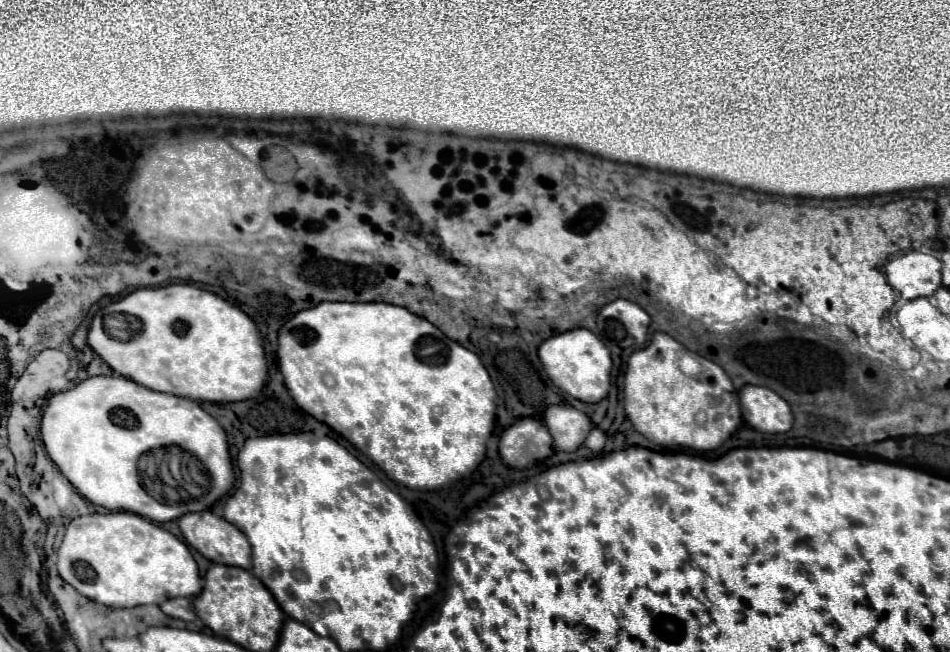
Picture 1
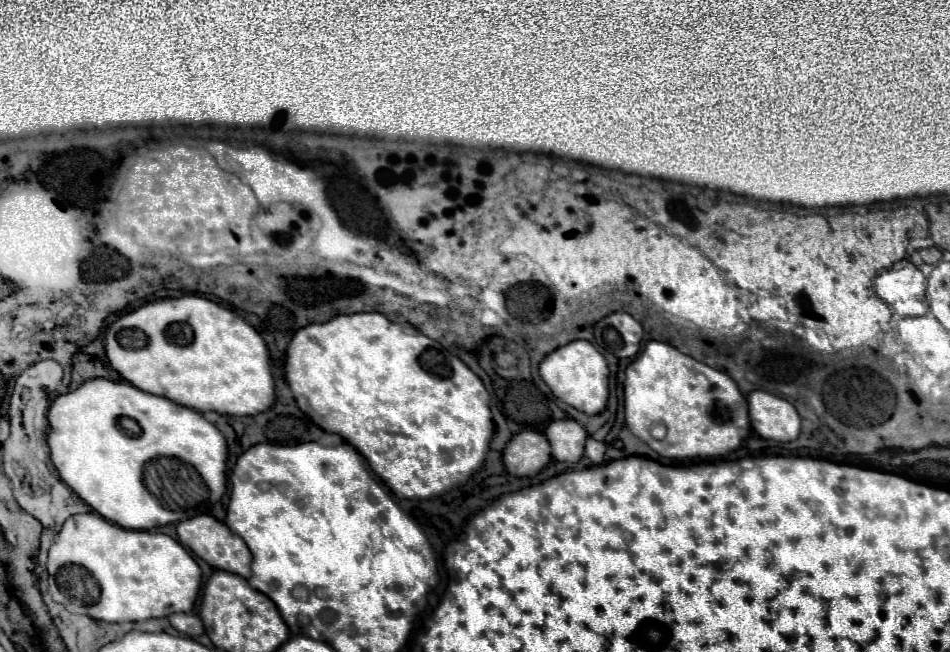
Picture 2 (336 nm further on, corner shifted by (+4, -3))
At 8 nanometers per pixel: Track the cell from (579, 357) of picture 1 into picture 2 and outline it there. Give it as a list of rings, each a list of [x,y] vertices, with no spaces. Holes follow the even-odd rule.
[[[573,340],[567,346],[557,348],[551,352],[539,366],[539,374],[545,380],[545,384],[551,388],[551,392],[565,404],[593,416],[603,412],[609,398],[607,388],[607,376],[609,368],[601,352],[595,350],[595,346],[587,340]]]

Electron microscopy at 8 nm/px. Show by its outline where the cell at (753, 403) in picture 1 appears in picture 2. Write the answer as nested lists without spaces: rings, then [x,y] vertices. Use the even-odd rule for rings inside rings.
[[[763,390],[749,394],[749,418],[753,430],[765,440],[791,442],[801,430],[801,420],[793,404]]]

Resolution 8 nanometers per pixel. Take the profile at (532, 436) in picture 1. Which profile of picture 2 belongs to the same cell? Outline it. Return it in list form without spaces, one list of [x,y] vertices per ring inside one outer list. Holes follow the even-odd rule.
[[[533,430],[517,432],[503,450],[503,462],[513,476],[535,476],[551,460],[551,448],[543,434]]]

